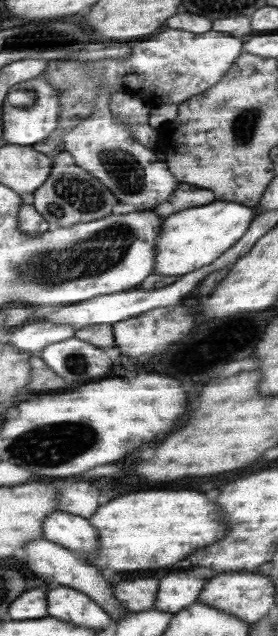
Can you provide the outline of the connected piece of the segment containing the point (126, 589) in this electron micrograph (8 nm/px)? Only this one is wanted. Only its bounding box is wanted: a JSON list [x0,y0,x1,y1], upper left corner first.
[114,576,159,613]

